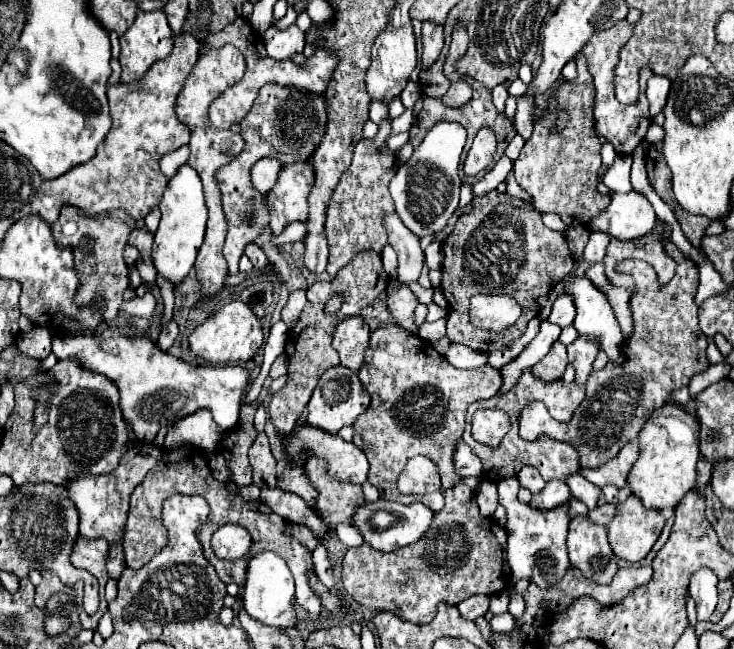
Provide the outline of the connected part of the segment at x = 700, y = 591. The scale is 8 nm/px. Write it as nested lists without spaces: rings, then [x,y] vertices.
[[[698,569],[690,581],[690,597],[696,601],[698,621],[710,621],[718,603],[718,577],[710,569]]]

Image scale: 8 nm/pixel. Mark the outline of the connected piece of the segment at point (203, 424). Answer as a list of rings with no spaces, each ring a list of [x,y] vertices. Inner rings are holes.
[[[198,409],[198,413],[184,417],[168,431],[164,439],[164,447],[170,449],[172,443],[178,445],[182,441],[214,453],[220,443],[220,437],[222,437],[222,429],[212,419],[212,413],[208,413],[208,409]]]

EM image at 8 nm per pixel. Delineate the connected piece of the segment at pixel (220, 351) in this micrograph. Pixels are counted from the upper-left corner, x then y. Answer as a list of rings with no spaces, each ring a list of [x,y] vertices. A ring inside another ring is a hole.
[[[232,301],[226,307],[222,307],[218,313],[210,315],[200,327],[194,329],[190,335],[190,347],[192,351],[208,359],[212,363],[236,363],[236,361],[250,361],[256,357],[260,347],[264,345],[264,335],[262,335],[262,323],[254,315],[254,311],[242,303],[242,301]]]

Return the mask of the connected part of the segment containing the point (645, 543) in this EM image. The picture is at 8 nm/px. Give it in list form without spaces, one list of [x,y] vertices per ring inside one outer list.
[[[630,495],[616,507],[616,515],[608,525],[608,543],[616,557],[638,563],[656,543],[664,527],[664,517],[656,509],[644,509],[638,497]]]

